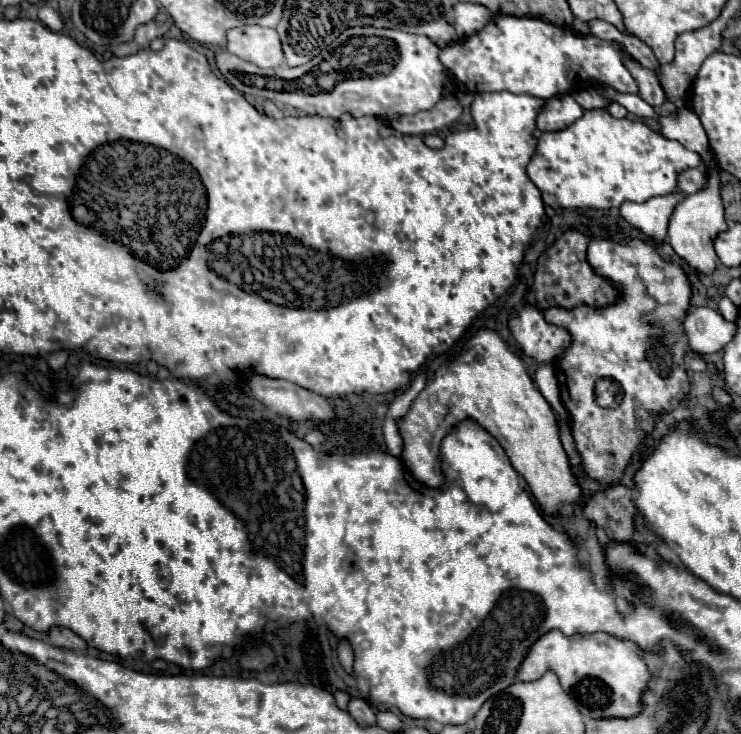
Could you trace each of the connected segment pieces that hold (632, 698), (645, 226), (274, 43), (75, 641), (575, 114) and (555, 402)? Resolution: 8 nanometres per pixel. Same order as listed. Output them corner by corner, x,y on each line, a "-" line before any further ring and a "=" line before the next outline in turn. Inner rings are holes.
559,630
547,632
547,636
541,636
531,646
531,652
527,652
527,656
523,658
517,680
537,680
547,670
553,670
559,676
563,690
579,704
585,718
635,716
641,710
641,694
651,680
651,672
647,670
641,656
631,650
621,638
605,632
575,634
569,638
563,636
=
675,190
671,196
655,196
645,202
625,202
621,206
621,216
641,230
655,246
661,246
667,240
667,224
671,220
671,212
675,204
683,200
683,192
=
239,26
227,32
225,50
259,68
277,68
285,64
279,36
273,28
=
53,626
49,630
49,638
55,646
61,646
61,648
69,648
69,650
83,650
87,648
85,640
79,638
75,632
71,632
69,628
63,628
63,626
=
559,94
543,104
537,116
537,128
541,132
561,130
573,124
581,114
583,114
583,108
569,94
=
541,364
537,368
535,382
537,382
537,388
543,394
543,398
555,410
555,414
559,414
559,418
563,418
567,424
571,424
571,420
567,420
567,410
563,408
563,402
559,400
559,384
557,384
557,378
555,378
555,366

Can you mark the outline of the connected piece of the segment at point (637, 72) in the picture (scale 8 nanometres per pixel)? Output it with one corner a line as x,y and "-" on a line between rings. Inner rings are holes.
633,58
625,60
625,64
627,64
627,68
629,68
631,74
633,74
633,78
635,78
637,84
639,84
639,96
641,96
647,104
651,104
651,106
663,104
663,102
665,102
665,94
663,94
663,88
661,88
661,84
659,84
655,72
643,68
643,66
641,66
637,60
633,60

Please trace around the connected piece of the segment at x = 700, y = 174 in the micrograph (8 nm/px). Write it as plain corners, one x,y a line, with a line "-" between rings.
703,166
701,168
689,168
679,172
679,190
683,190
685,194
693,194
697,190
701,190
705,186
705,172

